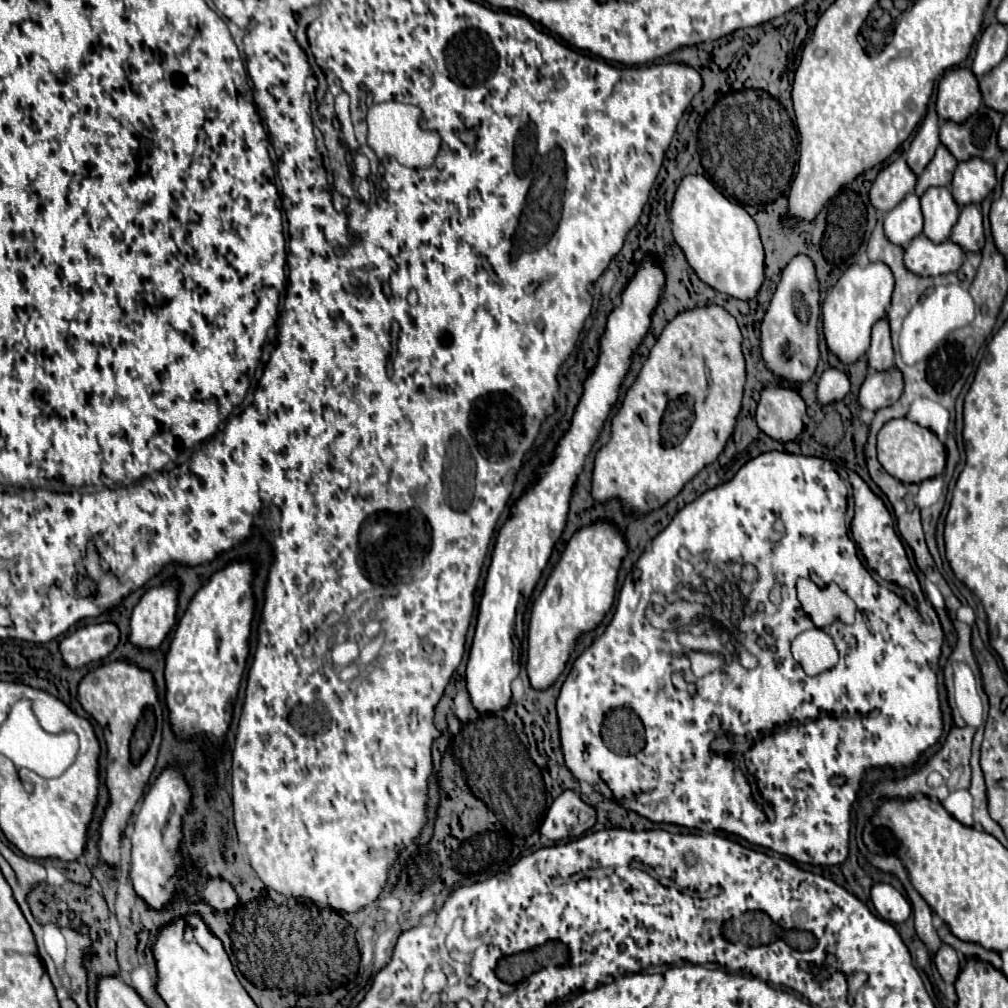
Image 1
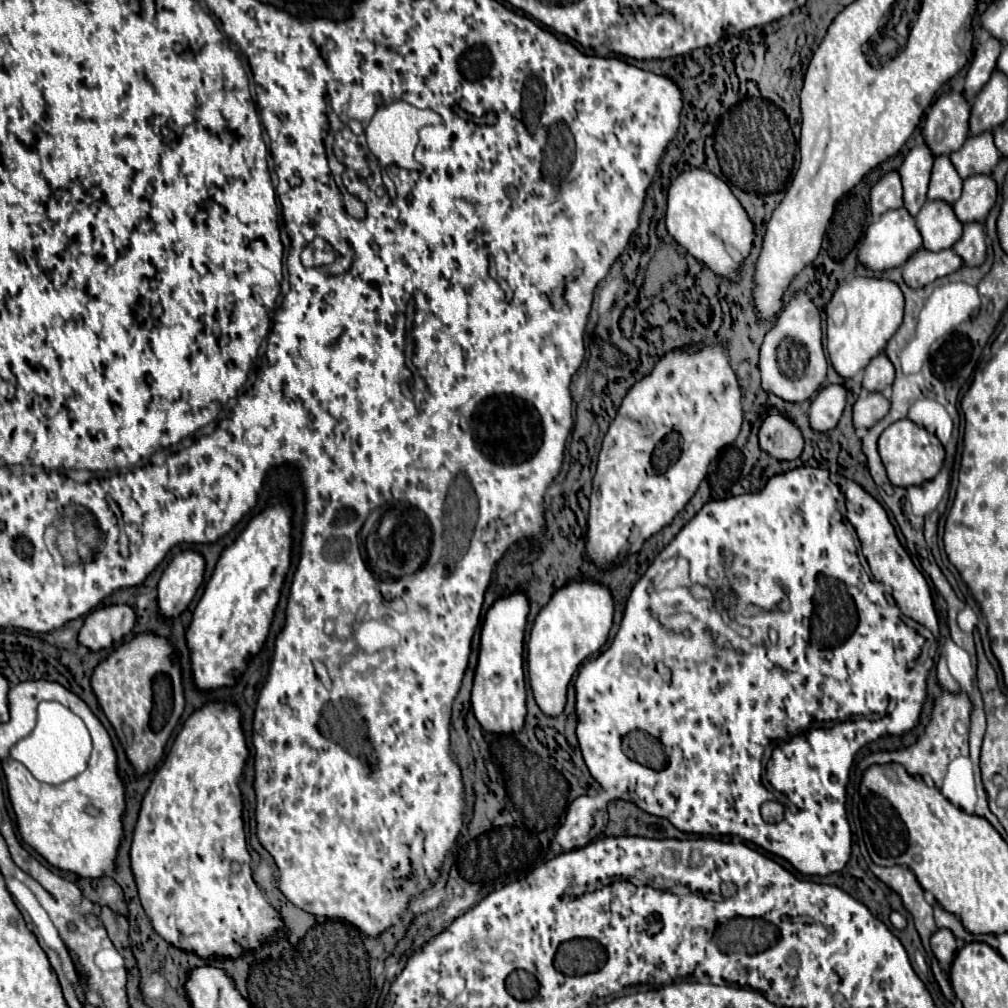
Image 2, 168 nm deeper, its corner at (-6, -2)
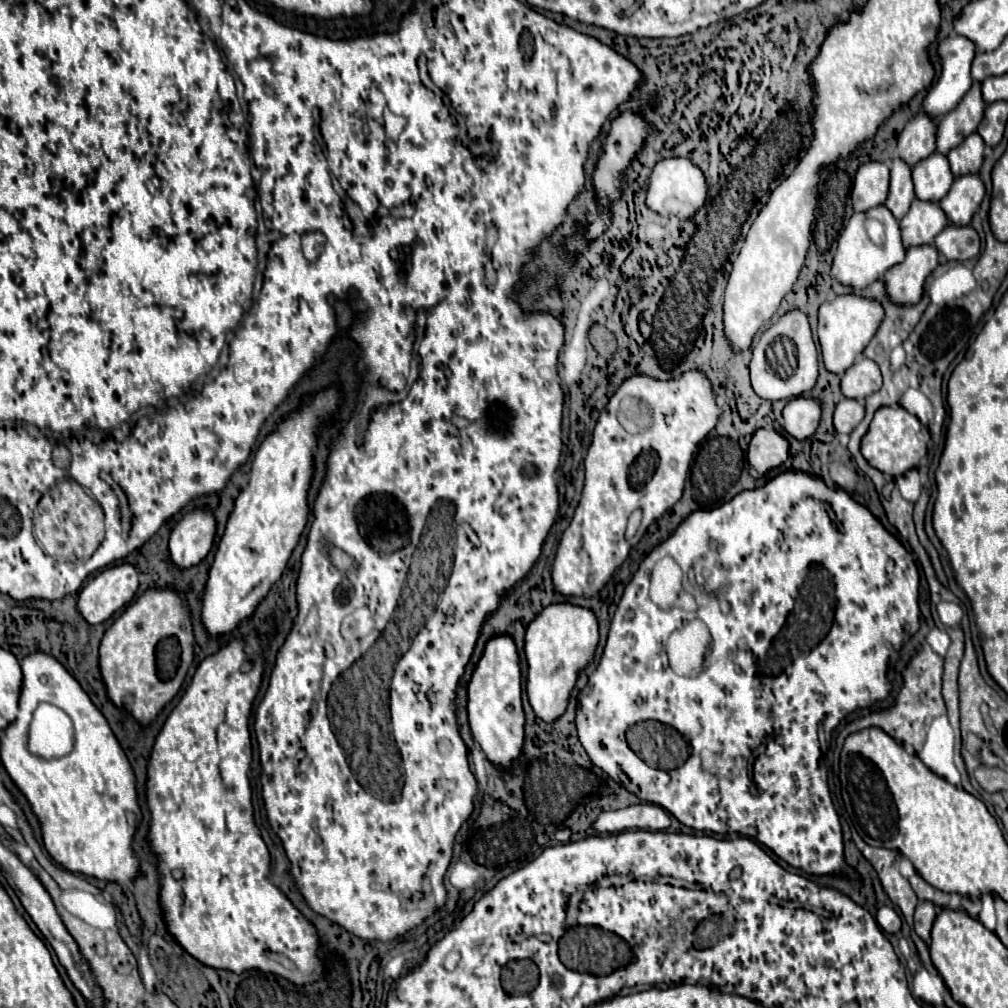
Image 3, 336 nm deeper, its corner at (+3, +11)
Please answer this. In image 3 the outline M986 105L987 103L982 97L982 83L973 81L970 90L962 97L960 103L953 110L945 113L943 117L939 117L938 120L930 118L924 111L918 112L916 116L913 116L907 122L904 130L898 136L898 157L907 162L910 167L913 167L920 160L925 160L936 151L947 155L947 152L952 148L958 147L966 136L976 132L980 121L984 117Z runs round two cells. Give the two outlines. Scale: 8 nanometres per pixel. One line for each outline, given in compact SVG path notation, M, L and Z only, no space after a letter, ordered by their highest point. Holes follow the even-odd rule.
M982 83L973 84L953 110L939 117L937 121L937 152L947 155L950 149L958 147L966 136L976 132L986 111L986 101L982 97Z
M920 111L907 122L898 136L898 157L910 167L937 151L937 121L930 118L926 112Z

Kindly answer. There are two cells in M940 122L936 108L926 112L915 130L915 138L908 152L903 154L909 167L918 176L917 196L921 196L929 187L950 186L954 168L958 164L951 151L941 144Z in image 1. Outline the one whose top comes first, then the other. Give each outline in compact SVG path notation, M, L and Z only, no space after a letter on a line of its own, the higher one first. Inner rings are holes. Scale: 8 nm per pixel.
M936 108L926 112L920 126L915 130L915 138L911 141L908 152L903 154L907 164L917 176L923 173L929 161L935 156L937 146L941 144L940 122Z
M945 145L937 146L935 156L929 161L923 173L918 175L917 196L921 196L929 187L950 186L957 164L957 159L953 158Z

